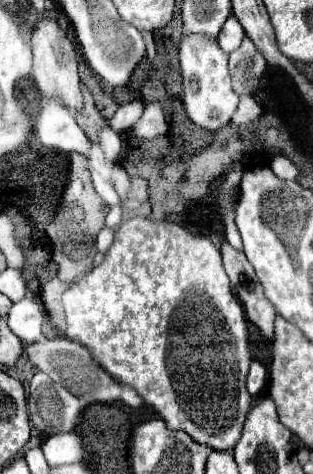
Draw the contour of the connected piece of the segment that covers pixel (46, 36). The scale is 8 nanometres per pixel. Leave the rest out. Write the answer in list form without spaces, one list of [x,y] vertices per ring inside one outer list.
[[[41,17],[35,23],[33,37],[31,37],[31,49],[33,49],[33,77],[41,93],[61,97],[63,103],[71,111],[81,111],[83,107],[83,95],[81,95],[81,81],[77,75],[77,53],[65,31],[59,27],[59,23],[51,17]]]

